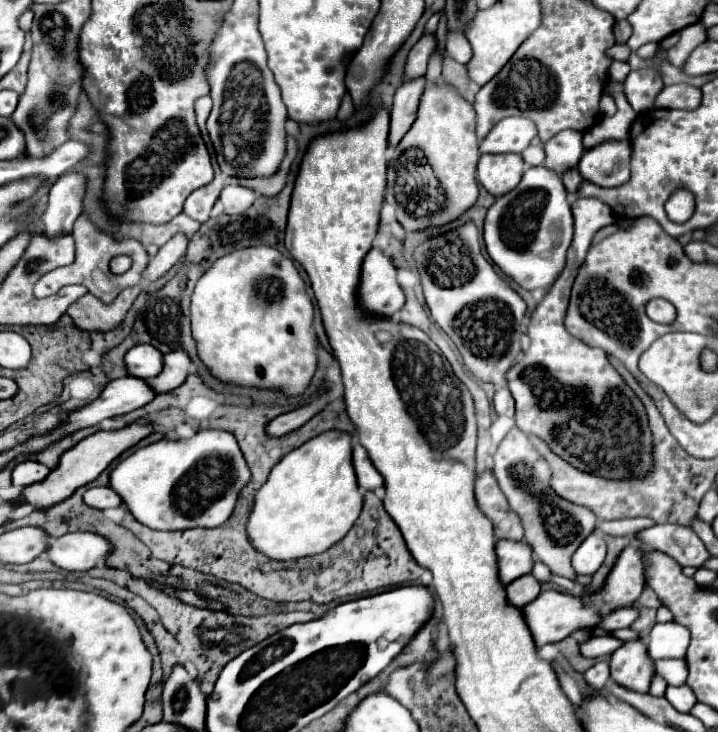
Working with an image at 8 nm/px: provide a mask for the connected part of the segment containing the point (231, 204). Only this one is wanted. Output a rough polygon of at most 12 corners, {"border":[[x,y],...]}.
{"border":[[240,185],[222,189],[226,215],[244,213],[256,193]]}

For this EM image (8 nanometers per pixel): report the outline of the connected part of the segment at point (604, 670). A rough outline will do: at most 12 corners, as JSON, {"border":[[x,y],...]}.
{"border":[[596,663],[584,671],[584,679],[596,691],[608,681],[608,663]]}

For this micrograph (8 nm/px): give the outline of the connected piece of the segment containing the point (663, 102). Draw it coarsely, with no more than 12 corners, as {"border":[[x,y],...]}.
{"border":[[670,85],[658,95],[658,109],[694,109],[700,89]]}

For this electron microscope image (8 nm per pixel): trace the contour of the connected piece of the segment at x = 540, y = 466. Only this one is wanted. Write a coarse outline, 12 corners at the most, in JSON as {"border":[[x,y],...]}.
{"border":[[518,427],[494,477],[534,555],[574,579],[570,557],[596,515],[550,491],[550,469]]}

